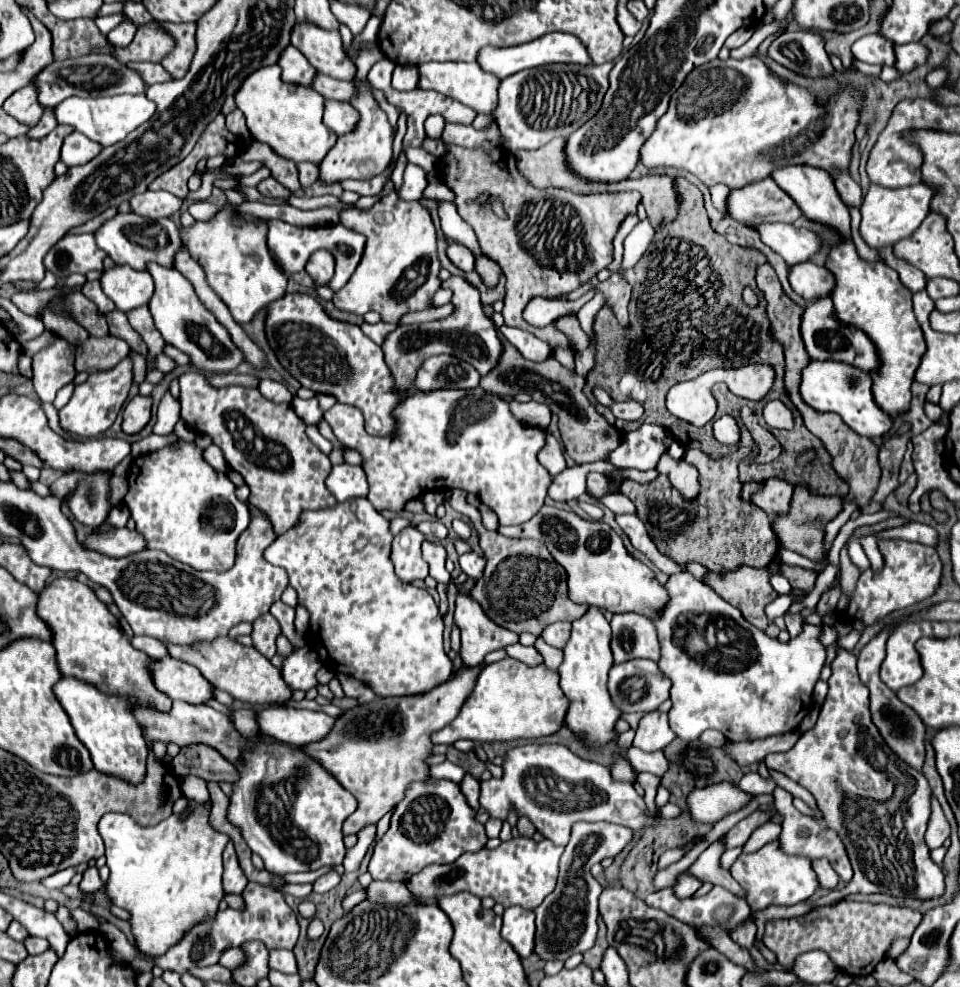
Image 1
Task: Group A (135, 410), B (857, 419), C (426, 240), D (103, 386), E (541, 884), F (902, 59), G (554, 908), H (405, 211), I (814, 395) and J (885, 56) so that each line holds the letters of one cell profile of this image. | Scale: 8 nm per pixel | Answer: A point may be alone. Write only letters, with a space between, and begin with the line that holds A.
A
B I
C H
D
E
F
G
J

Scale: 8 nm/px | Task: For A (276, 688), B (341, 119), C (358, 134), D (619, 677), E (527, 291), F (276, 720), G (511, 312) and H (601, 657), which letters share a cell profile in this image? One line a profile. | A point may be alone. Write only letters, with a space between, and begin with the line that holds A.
A
B
C
D
E G
F
H

